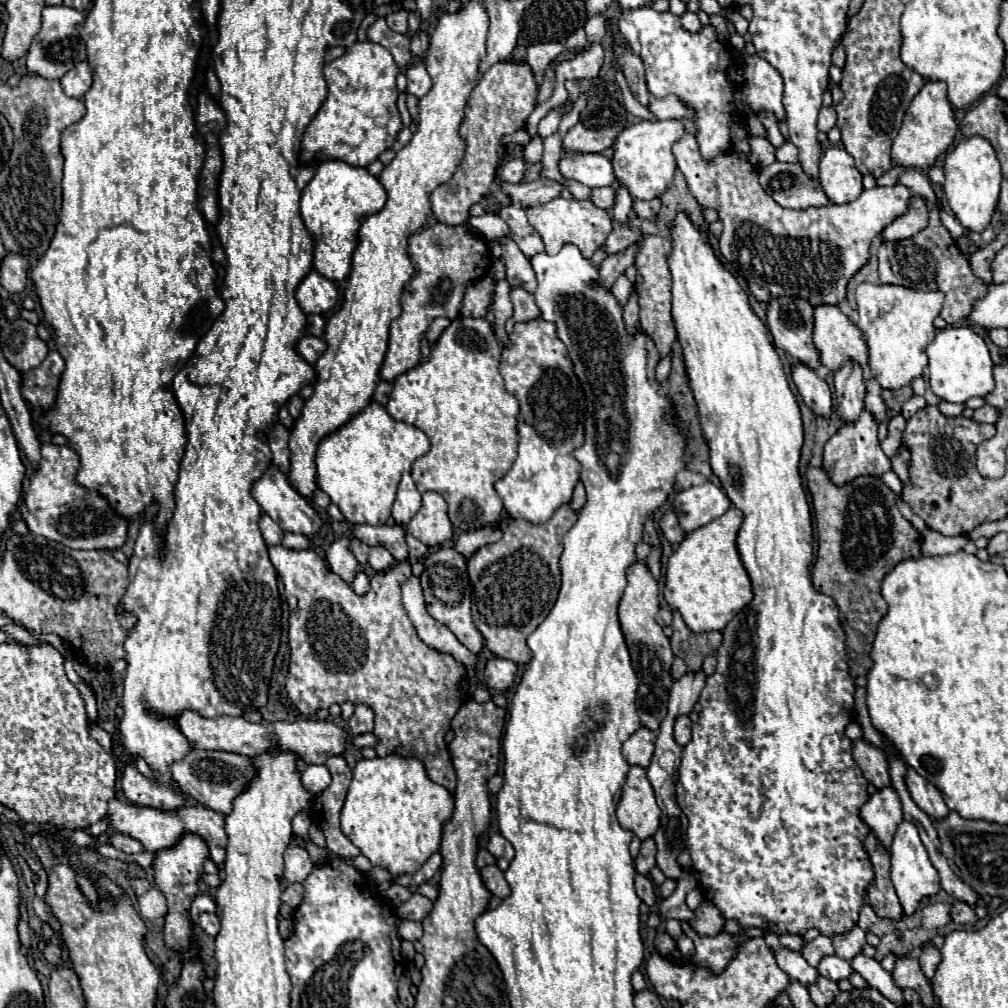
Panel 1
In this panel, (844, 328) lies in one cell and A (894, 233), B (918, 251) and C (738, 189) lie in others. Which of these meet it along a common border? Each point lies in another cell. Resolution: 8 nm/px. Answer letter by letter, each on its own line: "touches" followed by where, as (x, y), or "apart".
A: apart
B: apart
C: touches (827, 304)

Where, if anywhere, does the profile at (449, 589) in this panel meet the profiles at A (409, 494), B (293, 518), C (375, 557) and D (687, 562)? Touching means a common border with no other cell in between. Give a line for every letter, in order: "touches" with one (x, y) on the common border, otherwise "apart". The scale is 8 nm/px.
A: apart
B: apart
C: apart
D: apart

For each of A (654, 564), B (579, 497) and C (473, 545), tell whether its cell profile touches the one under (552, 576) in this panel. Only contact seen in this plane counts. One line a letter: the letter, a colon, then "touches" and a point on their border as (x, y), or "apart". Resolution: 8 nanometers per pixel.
A: apart
B: touches (572, 510)
C: touches (487, 544)

